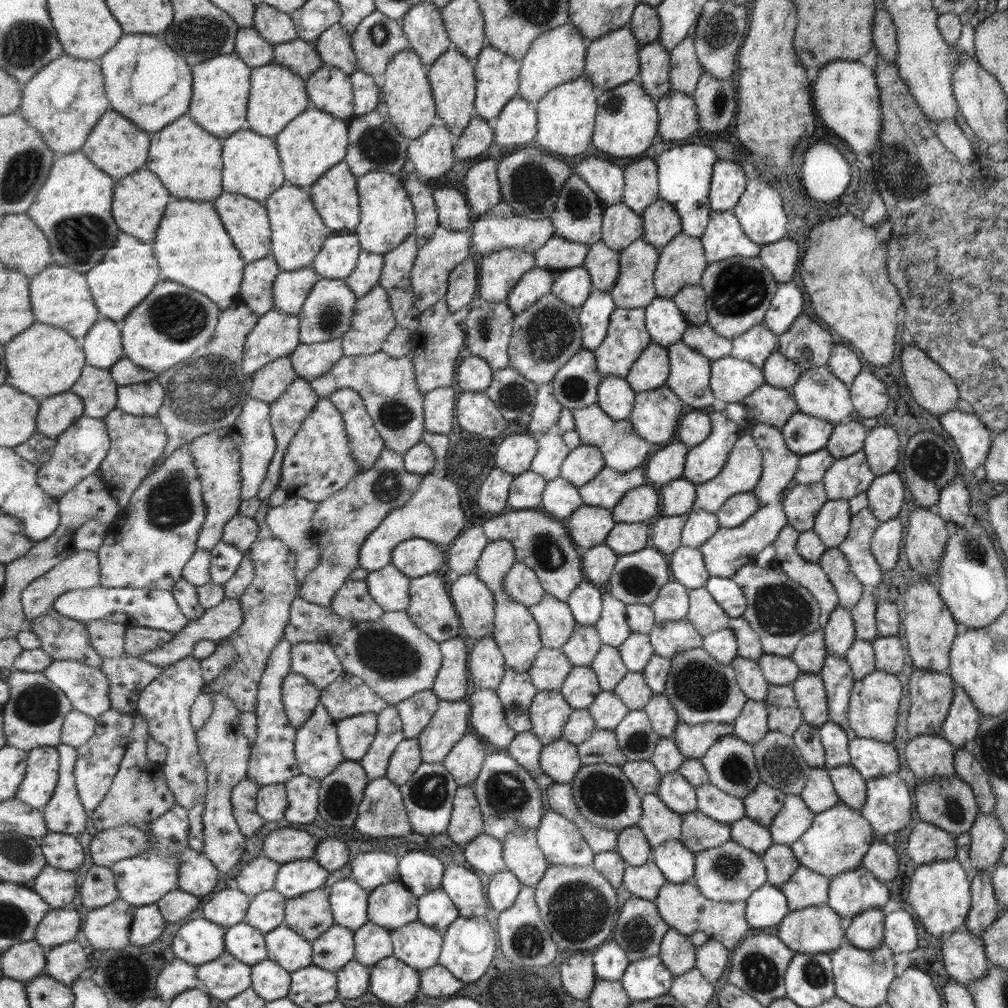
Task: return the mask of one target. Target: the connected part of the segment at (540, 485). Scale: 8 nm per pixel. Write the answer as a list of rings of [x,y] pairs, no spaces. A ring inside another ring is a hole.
[[[532,469],[516,475],[508,504],[515,510],[538,509],[543,505],[547,480]]]

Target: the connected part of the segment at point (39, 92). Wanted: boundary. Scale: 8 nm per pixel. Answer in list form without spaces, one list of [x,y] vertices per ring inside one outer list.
[[[64,53],[57,61],[49,63],[36,74],[31,81],[25,84],[24,97],[20,106],[20,113],[28,120],[28,124],[34,126],[44,141],[58,155],[82,150],[88,141],[92,131],[98,125],[101,117],[111,108],[108,94],[106,93],[104,74],[99,61],[87,61],[75,58]]]

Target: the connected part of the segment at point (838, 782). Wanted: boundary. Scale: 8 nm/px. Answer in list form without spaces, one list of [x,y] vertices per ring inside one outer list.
[[[850,765],[831,768],[828,775],[839,802],[859,811],[866,799],[865,781],[861,775]]]

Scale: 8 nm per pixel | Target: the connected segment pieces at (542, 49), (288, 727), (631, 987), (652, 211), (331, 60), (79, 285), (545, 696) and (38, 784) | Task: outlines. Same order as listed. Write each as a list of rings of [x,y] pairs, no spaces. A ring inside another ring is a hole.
[[[571,22],[537,38],[522,61],[519,96],[537,104],[553,89],[585,75],[589,43],[589,40],[581,35],[581,31]]]
[[[285,637],[272,652],[265,674],[258,689],[258,735],[252,747],[252,761],[248,776],[261,786],[287,783],[302,774],[296,755],[296,727],[286,713],[284,703],[284,680],[292,671],[293,643]]]
[[[661,956],[643,958],[629,964],[622,979],[631,1001],[649,1001],[669,995],[675,976]]]
[[[660,197],[652,202],[642,214],[644,218],[644,239],[662,250],[678,234],[684,232],[681,215],[676,206]]]
[[[340,23],[331,26],[315,42],[323,63],[333,68],[339,68],[351,76],[359,66],[356,52],[352,46],[351,34]]]
[[[55,264],[45,267],[31,282],[30,298],[36,322],[59,326],[80,341],[87,336],[93,325],[103,317],[91,287],[87,284],[87,278],[87,274],[79,274],[65,266]]]
[[[542,690],[530,708],[532,731],[544,746],[564,738],[564,730],[574,708],[568,699],[557,690]]]
[[[41,746],[29,751],[28,770],[16,797],[42,810],[52,800],[60,781],[60,751]]]

